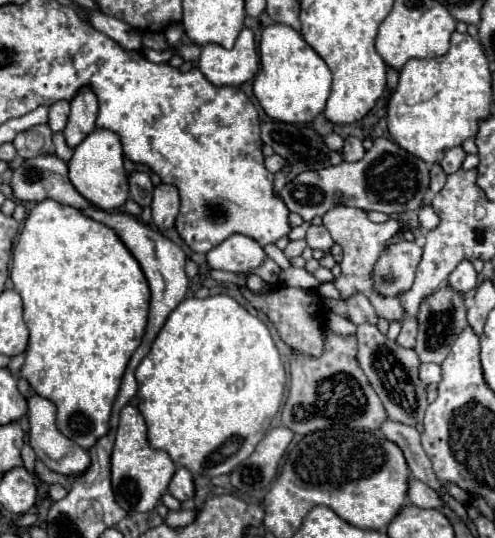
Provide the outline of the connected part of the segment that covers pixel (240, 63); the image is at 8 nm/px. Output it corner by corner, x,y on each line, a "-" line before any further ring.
242,29
234,47
228,51
220,45
204,45
198,61
198,69
216,87
242,85
258,73
258,53
254,45
254,33

